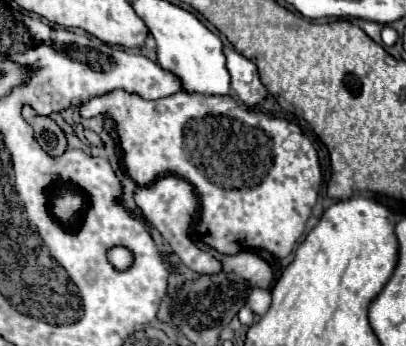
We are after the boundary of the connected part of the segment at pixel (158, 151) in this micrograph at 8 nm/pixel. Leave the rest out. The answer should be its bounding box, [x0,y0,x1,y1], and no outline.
[76,91,322,259]

